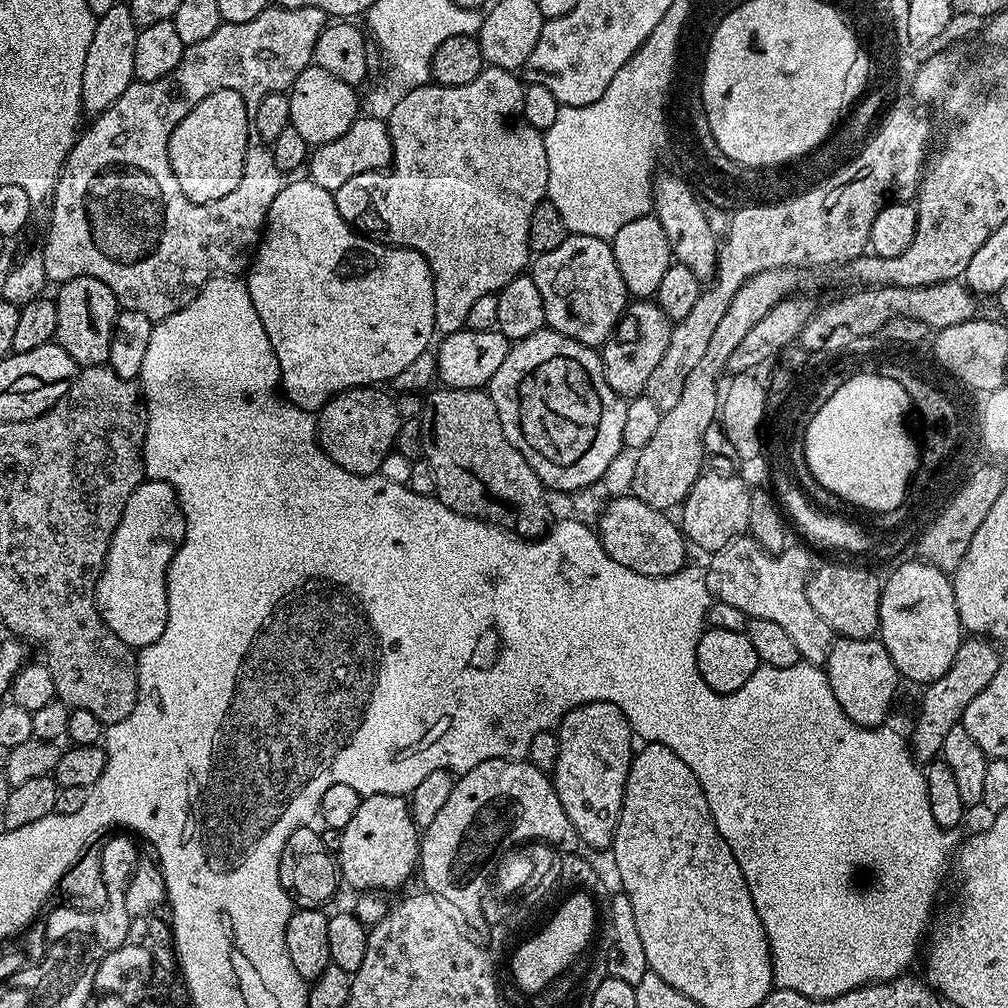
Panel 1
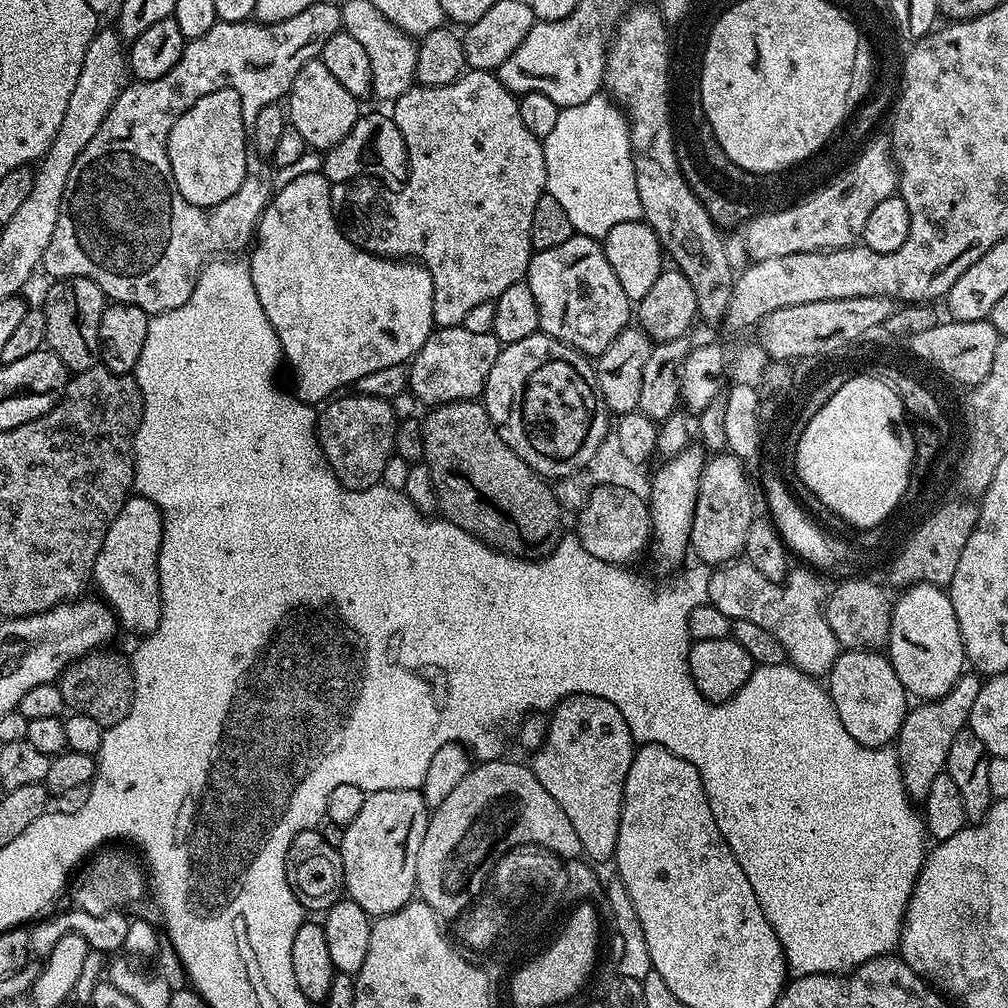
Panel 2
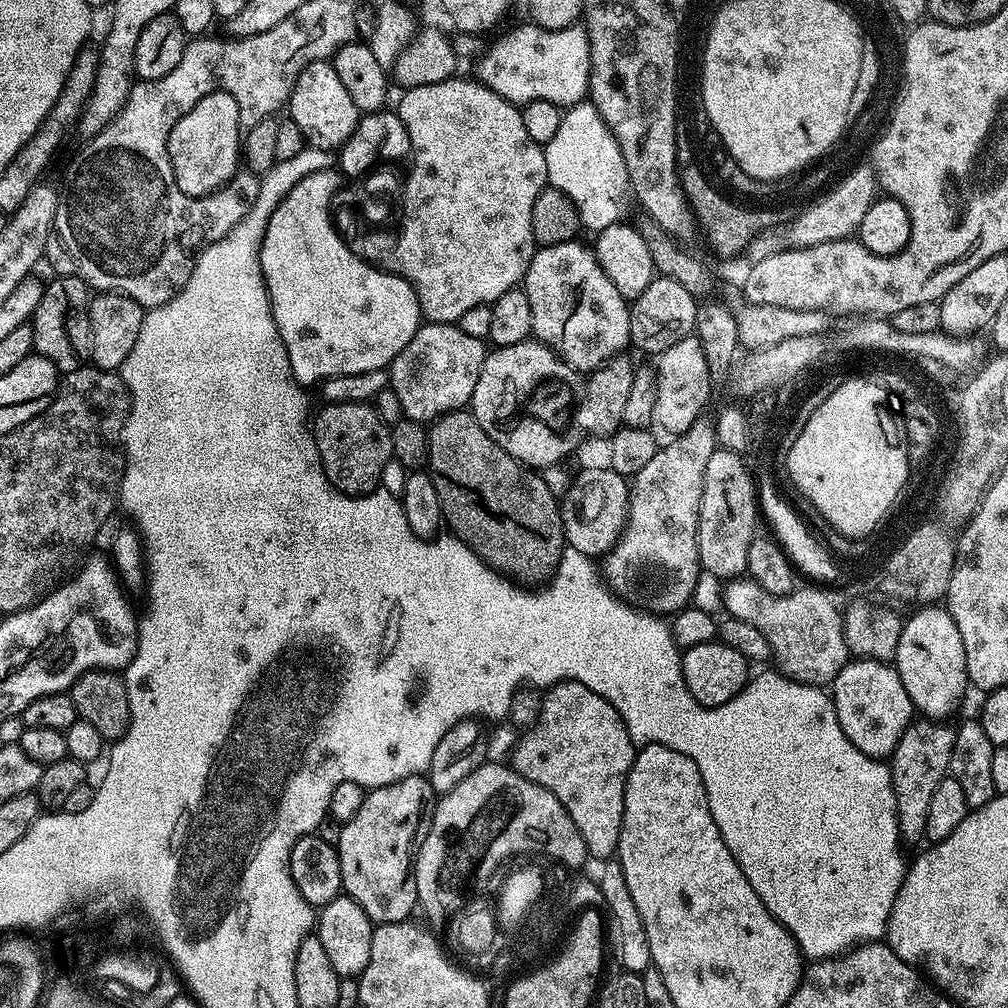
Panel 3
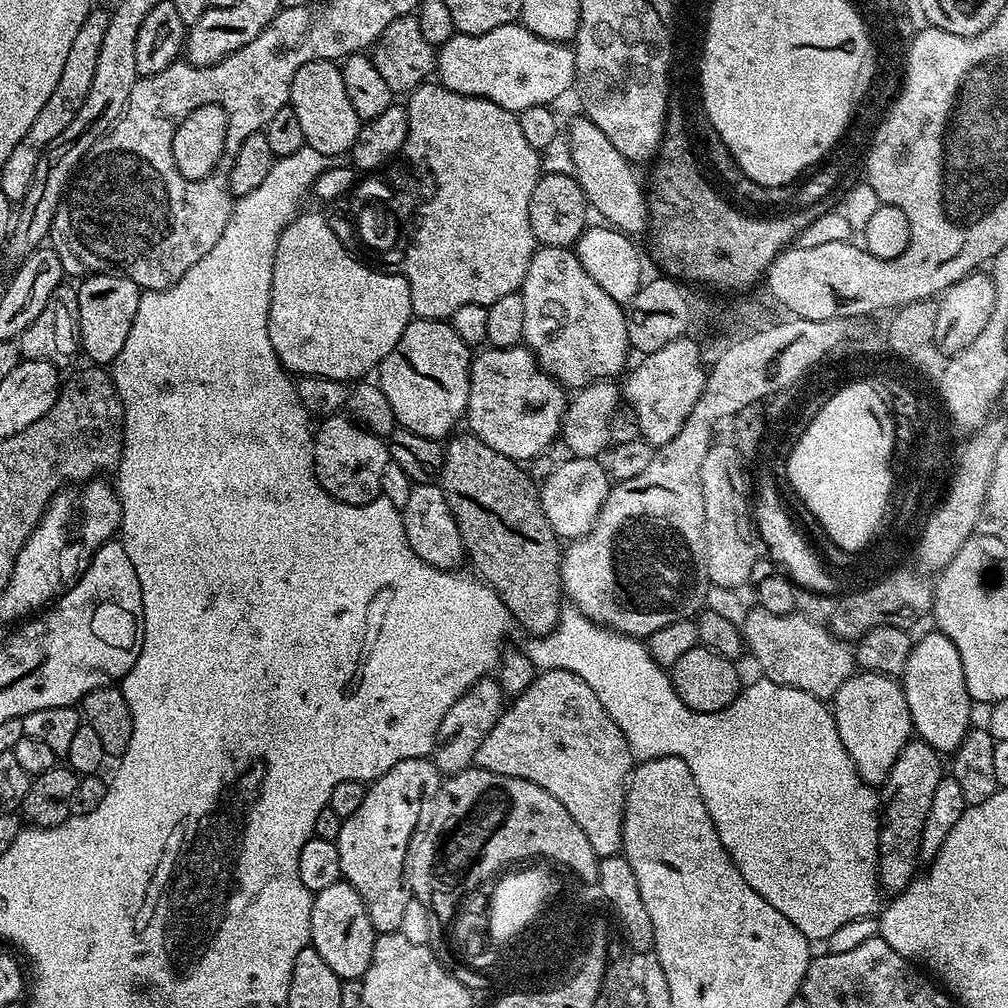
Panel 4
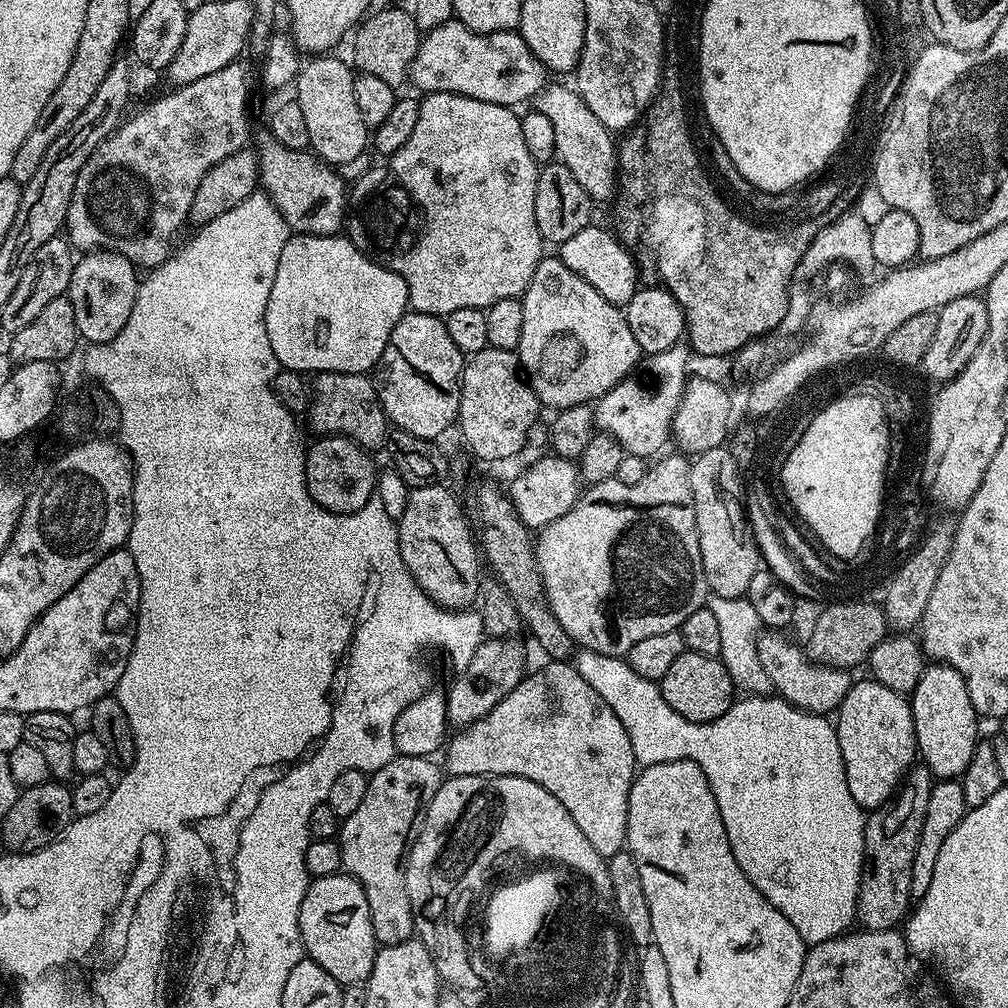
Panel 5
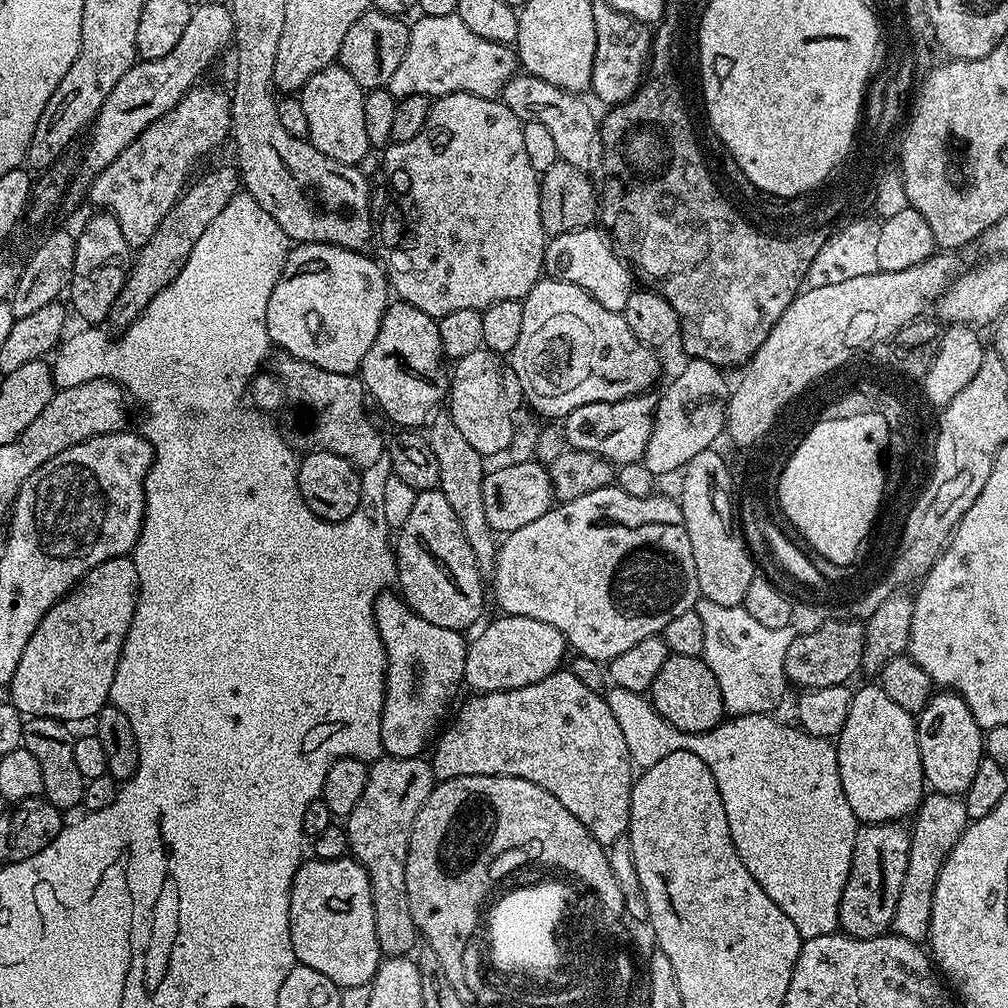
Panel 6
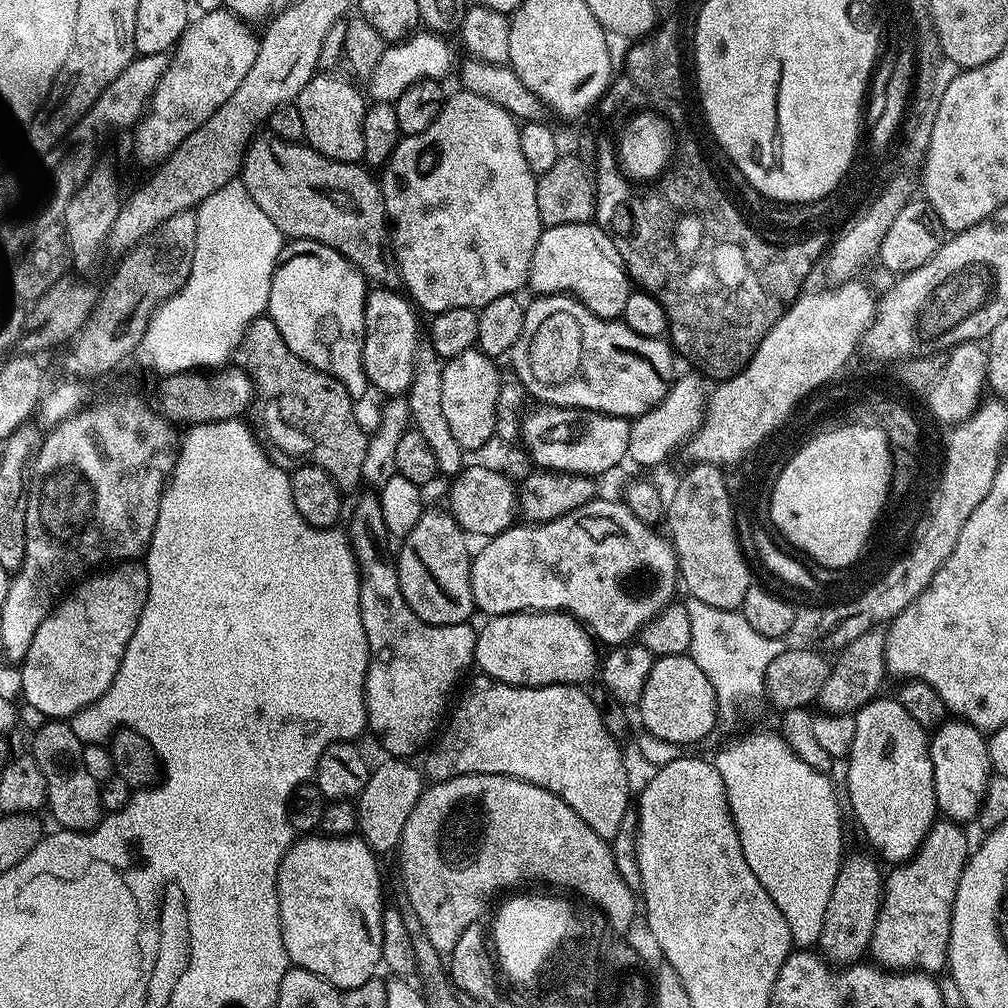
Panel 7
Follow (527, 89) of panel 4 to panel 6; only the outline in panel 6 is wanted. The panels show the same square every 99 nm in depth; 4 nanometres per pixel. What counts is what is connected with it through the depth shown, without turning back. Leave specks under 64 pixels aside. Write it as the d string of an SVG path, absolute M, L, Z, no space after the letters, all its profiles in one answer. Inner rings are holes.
M421 15L421 20L411 25L408 34L408 49L398 62L398 70L394 70L394 78L386 85L388 93L397 98L422 94L429 98L449 96L451 92L471 92L474 96L496 98L501 95L503 88L517 75L518 57L509 45L490 42L486 38L478 38L466 27L466 22L458 15L436 17Z

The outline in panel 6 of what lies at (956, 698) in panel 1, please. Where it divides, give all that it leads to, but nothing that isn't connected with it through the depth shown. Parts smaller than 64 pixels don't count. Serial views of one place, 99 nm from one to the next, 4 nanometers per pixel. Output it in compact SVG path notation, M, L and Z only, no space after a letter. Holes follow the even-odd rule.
M896 822L857 827L850 874L838 906L838 928L843 935L865 940L883 936L892 928L898 898L902 894L902 882L906 878L906 862L912 849L909 829L900 827L904 826Z

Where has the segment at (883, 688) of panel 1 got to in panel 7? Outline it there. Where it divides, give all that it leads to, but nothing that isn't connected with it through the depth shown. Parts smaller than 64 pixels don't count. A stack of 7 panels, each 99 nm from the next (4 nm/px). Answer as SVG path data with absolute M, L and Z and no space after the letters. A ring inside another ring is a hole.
M895 698L884 699L872 700L855 713L854 742L846 757L848 800L852 803L852 812L865 838L876 847L875 855L881 861L889 860L889 865L899 866L912 859L912 855L920 849L921 842L938 819L938 809L934 794L934 770L928 753L929 733L918 726L910 714L906 714Z

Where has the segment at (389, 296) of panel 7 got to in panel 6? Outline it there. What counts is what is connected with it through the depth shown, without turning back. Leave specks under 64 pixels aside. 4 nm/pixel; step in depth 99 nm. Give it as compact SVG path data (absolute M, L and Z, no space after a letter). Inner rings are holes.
M403 302L389 303L383 318L380 319L378 332L370 350L360 363L359 377L364 382L364 386L369 397L376 399L376 404L393 420L400 424L401 429L416 430L427 425L430 417L437 411L436 408L445 403L450 387L449 377L446 375L446 368L440 365L442 353L440 350L440 339L438 338L438 323L430 315L414 306Z

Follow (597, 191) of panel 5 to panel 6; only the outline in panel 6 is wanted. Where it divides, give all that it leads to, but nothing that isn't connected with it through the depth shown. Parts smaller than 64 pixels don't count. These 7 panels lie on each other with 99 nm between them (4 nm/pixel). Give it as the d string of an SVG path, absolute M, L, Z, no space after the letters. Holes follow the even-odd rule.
M517 74L503 88L500 100L521 123L534 121L546 126L558 146L560 159L570 162L570 166L588 170L599 158L600 138L602 139L600 124L597 124L591 108L583 101L581 95L564 91L537 76Z

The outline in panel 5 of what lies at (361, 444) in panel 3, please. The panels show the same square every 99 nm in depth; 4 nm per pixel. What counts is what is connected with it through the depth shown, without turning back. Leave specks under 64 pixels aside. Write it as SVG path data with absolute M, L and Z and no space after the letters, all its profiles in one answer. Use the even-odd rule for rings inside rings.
M320 436L307 445L304 473L310 498L334 516L355 516L373 503L378 467L369 453L345 436Z

